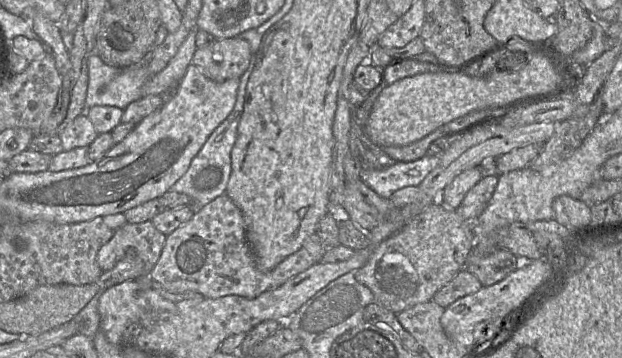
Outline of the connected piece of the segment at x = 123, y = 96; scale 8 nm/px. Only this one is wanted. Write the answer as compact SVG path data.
M193 30L185 38L167 66L154 75L149 73L146 63L140 63L128 68L118 68L106 65L96 54L91 54L87 62L88 85L85 99L86 108L114 106L125 109L133 101L147 95L161 95L167 98L175 90L189 65L192 64L196 49L196 30Z

